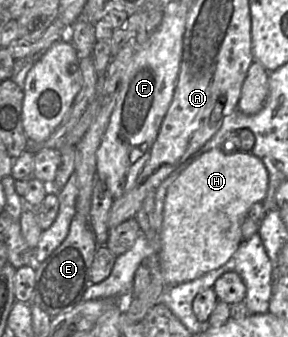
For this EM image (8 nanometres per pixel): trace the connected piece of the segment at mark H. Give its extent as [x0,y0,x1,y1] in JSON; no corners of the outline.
[158,148,269,286]

